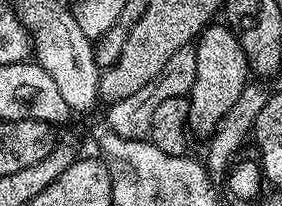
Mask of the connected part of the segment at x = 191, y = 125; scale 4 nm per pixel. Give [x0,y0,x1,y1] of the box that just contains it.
[187,25,249,137]

